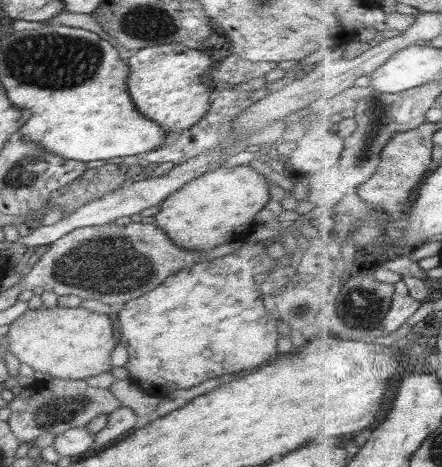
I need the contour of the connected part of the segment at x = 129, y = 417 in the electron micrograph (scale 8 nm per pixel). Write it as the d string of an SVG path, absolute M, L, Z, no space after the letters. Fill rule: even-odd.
M124 403L117 410L109 413L107 424L95 435L94 448L109 448L134 430L140 422L133 408Z

